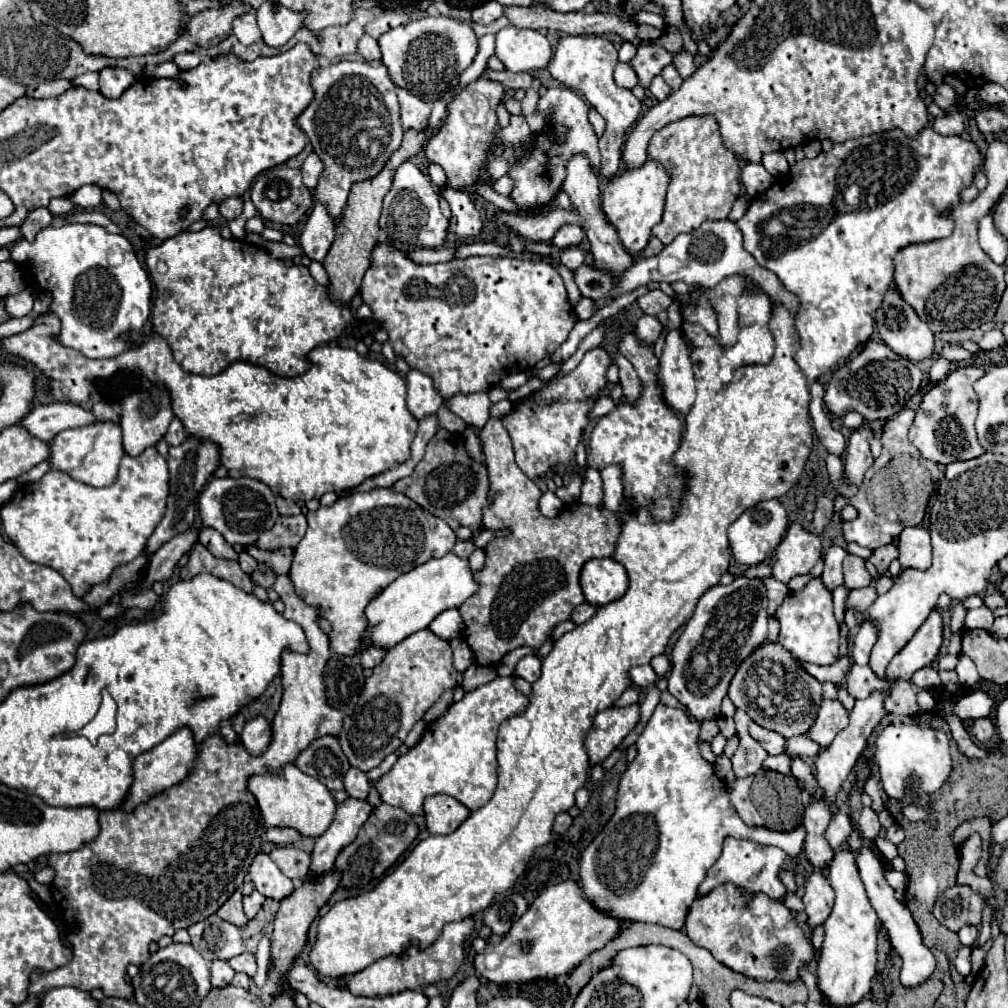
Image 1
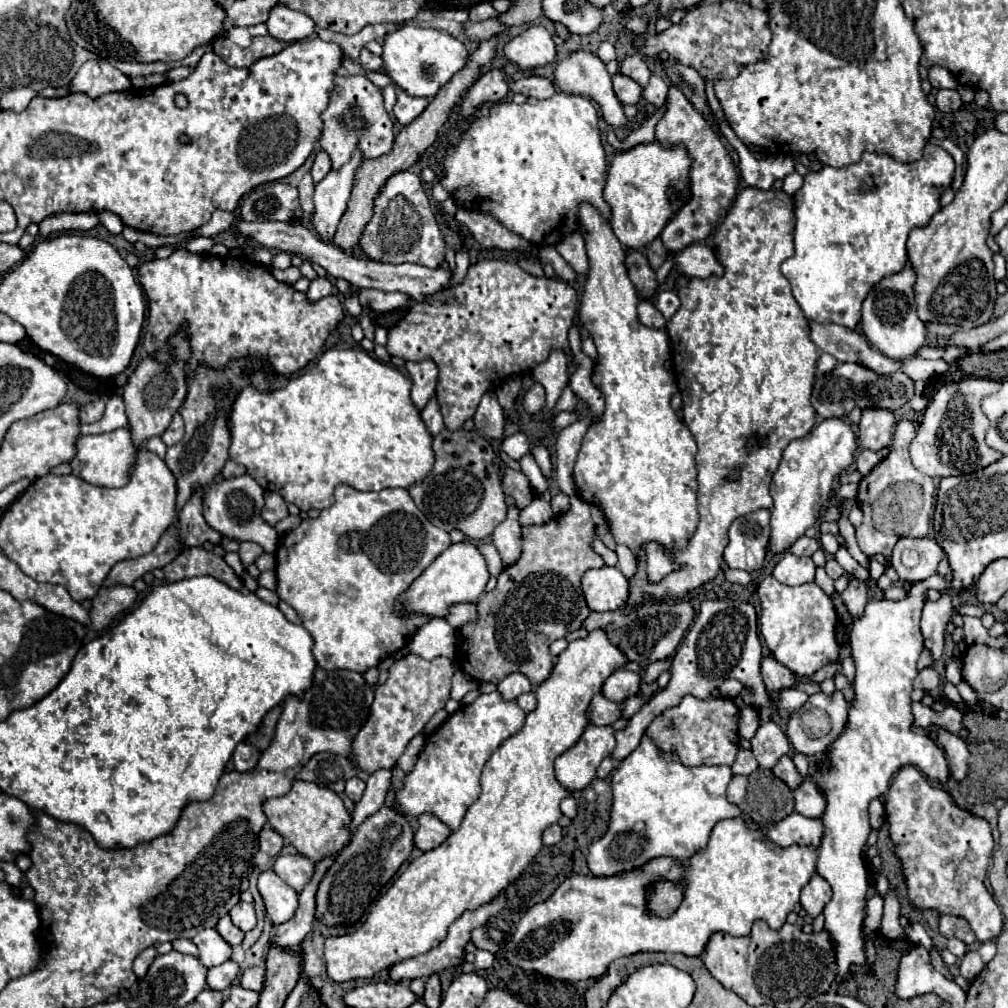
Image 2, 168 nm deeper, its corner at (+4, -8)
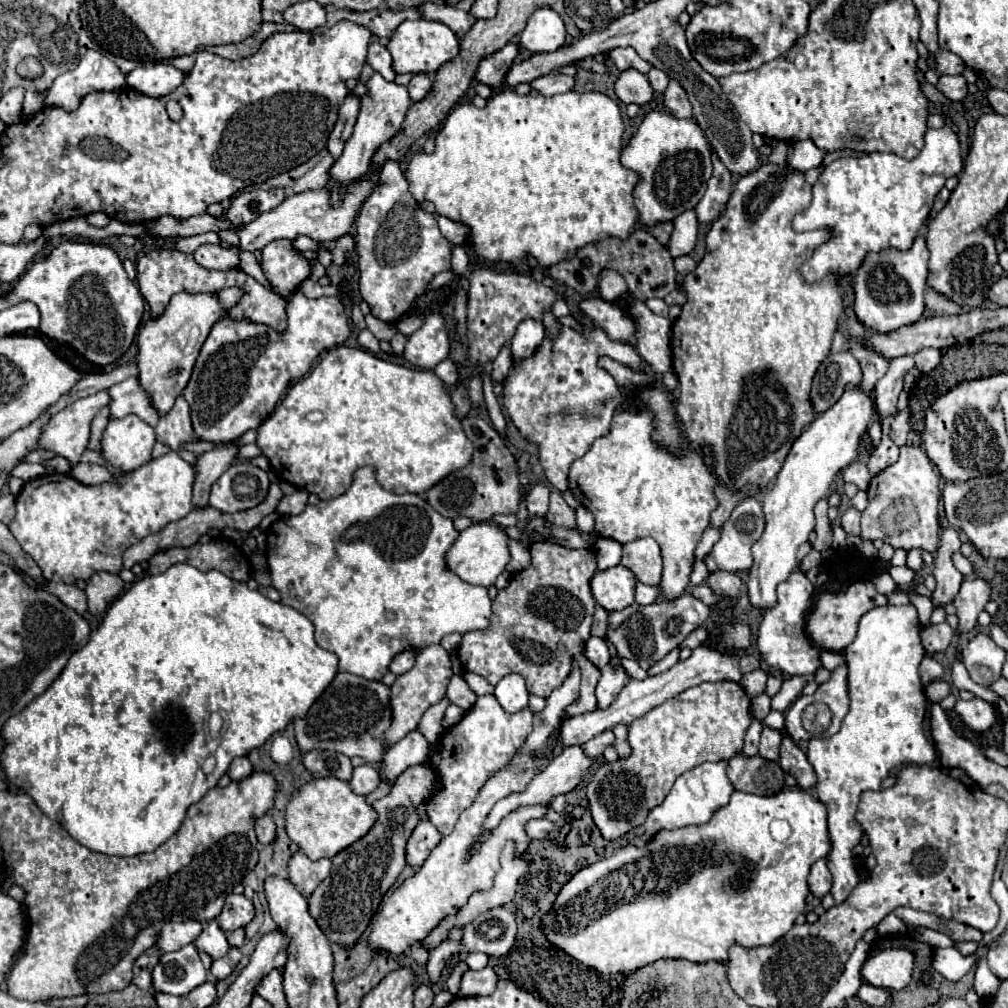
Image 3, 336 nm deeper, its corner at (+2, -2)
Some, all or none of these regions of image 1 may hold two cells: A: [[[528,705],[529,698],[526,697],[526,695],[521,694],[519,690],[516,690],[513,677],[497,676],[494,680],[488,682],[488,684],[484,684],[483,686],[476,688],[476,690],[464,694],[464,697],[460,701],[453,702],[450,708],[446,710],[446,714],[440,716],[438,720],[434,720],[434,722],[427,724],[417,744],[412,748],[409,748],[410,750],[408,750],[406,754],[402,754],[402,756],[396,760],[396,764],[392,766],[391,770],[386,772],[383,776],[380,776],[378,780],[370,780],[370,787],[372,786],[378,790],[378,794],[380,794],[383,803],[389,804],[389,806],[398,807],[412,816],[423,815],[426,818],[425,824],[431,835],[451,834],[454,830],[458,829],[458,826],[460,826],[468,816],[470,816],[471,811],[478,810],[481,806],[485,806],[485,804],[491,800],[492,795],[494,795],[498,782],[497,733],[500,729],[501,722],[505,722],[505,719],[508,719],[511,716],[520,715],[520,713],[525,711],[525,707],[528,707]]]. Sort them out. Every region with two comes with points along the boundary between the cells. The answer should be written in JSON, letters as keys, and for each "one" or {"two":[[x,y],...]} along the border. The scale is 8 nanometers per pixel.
{"A":{"two":[[470,811],[453,797],[437,793],[429,796],[423,802],[423,814]]}}

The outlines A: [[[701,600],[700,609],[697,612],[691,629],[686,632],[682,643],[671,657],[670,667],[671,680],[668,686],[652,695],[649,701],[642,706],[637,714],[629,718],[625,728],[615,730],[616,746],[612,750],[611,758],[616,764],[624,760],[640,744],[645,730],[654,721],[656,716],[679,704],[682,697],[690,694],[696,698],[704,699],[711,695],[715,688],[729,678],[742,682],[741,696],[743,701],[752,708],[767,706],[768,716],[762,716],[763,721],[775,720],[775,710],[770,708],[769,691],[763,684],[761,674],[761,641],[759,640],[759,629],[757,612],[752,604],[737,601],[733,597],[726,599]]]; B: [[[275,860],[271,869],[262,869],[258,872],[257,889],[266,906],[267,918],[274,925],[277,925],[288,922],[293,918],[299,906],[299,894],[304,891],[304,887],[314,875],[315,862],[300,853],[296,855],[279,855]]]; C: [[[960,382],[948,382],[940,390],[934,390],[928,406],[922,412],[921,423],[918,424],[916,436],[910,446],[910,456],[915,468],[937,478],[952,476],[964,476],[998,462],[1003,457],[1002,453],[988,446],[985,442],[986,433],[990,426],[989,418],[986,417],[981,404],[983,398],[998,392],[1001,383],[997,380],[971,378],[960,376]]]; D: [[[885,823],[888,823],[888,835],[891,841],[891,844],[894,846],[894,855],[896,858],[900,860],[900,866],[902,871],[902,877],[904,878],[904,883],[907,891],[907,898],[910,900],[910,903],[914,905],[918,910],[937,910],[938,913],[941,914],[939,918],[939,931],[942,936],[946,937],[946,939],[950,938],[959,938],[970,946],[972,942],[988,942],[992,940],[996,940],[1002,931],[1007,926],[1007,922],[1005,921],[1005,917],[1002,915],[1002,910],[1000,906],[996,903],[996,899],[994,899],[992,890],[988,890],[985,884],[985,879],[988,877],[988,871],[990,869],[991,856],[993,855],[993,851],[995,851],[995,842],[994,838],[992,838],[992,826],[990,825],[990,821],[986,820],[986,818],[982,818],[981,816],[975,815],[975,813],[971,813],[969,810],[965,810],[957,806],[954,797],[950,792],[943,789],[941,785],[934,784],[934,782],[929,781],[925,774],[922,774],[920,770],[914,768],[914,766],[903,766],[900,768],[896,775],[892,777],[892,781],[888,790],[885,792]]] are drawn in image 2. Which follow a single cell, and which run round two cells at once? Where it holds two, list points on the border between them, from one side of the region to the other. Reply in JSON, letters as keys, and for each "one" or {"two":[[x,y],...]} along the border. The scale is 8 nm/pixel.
{"A":"one","B":{"two":[[270,869],[281,877],[298,895]]},"C":"one","D":{"two":[[941,915],[958,915],[968,924],[977,939]]}}

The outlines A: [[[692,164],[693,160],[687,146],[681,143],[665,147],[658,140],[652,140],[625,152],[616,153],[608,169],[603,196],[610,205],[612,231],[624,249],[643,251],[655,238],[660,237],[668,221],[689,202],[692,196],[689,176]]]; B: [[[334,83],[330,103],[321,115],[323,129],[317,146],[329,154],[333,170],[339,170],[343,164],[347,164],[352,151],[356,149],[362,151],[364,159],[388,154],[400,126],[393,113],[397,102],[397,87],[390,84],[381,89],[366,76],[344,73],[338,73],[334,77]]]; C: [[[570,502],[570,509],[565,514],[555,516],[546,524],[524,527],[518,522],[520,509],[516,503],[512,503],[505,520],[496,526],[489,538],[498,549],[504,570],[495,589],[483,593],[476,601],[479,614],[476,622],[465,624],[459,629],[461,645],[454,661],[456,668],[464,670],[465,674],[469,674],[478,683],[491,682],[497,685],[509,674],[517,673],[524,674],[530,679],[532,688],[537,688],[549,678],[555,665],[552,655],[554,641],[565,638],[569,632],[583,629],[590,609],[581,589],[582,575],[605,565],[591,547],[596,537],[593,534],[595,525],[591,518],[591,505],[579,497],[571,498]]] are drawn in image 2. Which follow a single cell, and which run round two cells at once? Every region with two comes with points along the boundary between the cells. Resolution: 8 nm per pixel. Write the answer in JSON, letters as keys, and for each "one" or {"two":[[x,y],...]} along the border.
{"A":"one","B":{"two":[[381,89],[384,108],[391,122],[397,128]]},"C":{"two":[[521,527],[519,558],[504,567]]}}

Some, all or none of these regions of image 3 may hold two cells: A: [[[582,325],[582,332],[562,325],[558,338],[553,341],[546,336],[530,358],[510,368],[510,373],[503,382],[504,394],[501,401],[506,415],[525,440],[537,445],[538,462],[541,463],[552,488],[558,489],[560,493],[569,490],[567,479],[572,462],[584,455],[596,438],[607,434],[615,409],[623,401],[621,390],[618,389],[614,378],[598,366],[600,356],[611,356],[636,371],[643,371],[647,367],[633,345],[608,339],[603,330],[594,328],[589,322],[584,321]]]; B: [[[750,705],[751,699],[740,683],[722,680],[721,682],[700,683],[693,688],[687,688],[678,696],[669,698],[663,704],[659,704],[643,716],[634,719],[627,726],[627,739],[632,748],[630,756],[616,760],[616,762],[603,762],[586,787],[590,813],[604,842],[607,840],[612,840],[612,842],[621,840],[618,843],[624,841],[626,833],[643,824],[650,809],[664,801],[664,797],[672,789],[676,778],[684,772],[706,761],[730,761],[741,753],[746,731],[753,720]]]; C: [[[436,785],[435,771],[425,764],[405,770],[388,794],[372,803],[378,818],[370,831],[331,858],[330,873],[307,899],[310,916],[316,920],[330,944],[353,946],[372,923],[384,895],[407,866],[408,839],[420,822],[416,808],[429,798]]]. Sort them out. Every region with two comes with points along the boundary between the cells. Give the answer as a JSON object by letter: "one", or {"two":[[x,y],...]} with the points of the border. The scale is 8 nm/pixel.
{"A":"one","B":"one","C":"one"}

